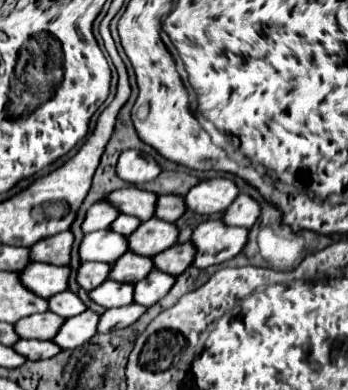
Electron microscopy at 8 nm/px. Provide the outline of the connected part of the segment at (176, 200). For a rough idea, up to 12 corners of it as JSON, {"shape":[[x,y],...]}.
{"shape":[[161,195],[155,217],[177,221],[187,211],[181,195]]}

